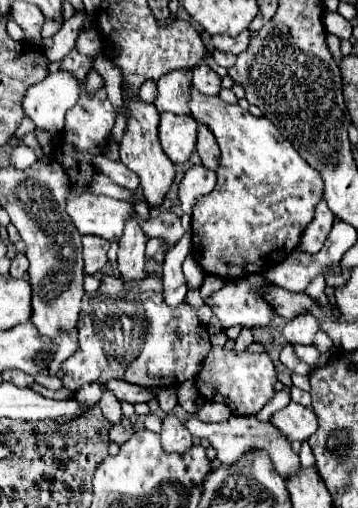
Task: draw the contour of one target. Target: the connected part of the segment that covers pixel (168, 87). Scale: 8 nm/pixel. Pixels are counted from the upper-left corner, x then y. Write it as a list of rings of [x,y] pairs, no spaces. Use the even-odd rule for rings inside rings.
[[[174,69],[160,77],[156,109],[172,113],[190,113],[190,89],[192,89],[192,69]]]

